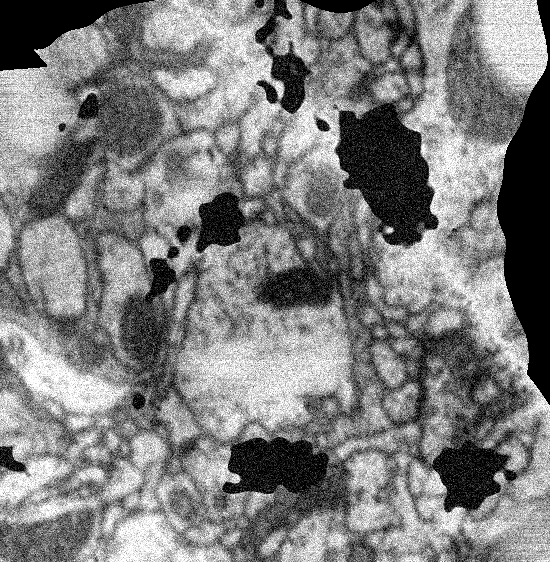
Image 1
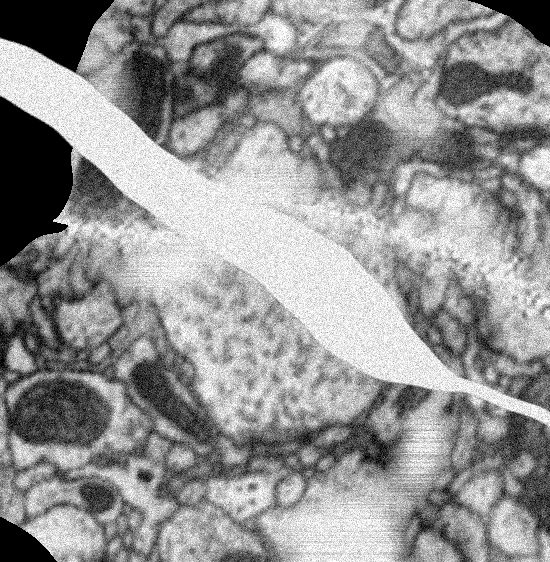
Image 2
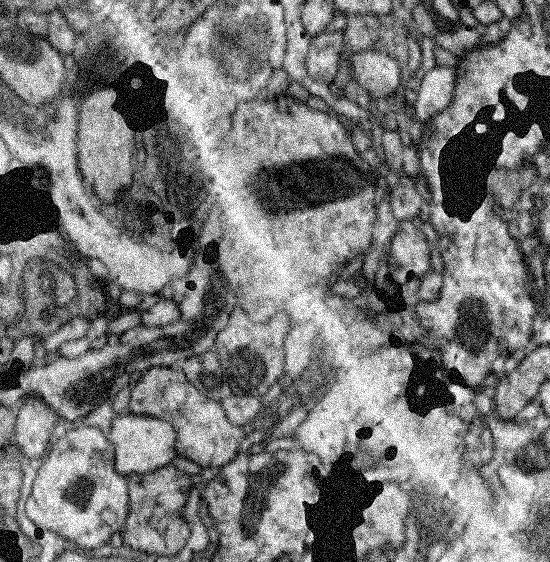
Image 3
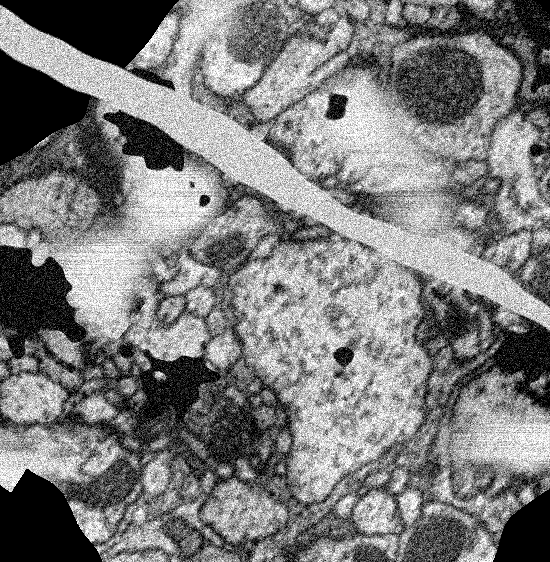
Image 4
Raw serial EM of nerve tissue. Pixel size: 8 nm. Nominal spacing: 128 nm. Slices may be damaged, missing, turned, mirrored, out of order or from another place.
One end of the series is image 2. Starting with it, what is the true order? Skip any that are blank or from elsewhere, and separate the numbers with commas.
2, 4, 1, 3

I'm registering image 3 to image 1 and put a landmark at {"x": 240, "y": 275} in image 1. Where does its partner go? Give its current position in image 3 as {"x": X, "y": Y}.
{"x": 292, "y": 160}

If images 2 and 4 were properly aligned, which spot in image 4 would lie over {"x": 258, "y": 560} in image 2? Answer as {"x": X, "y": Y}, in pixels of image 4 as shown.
{"x": 409, "y": 105}

